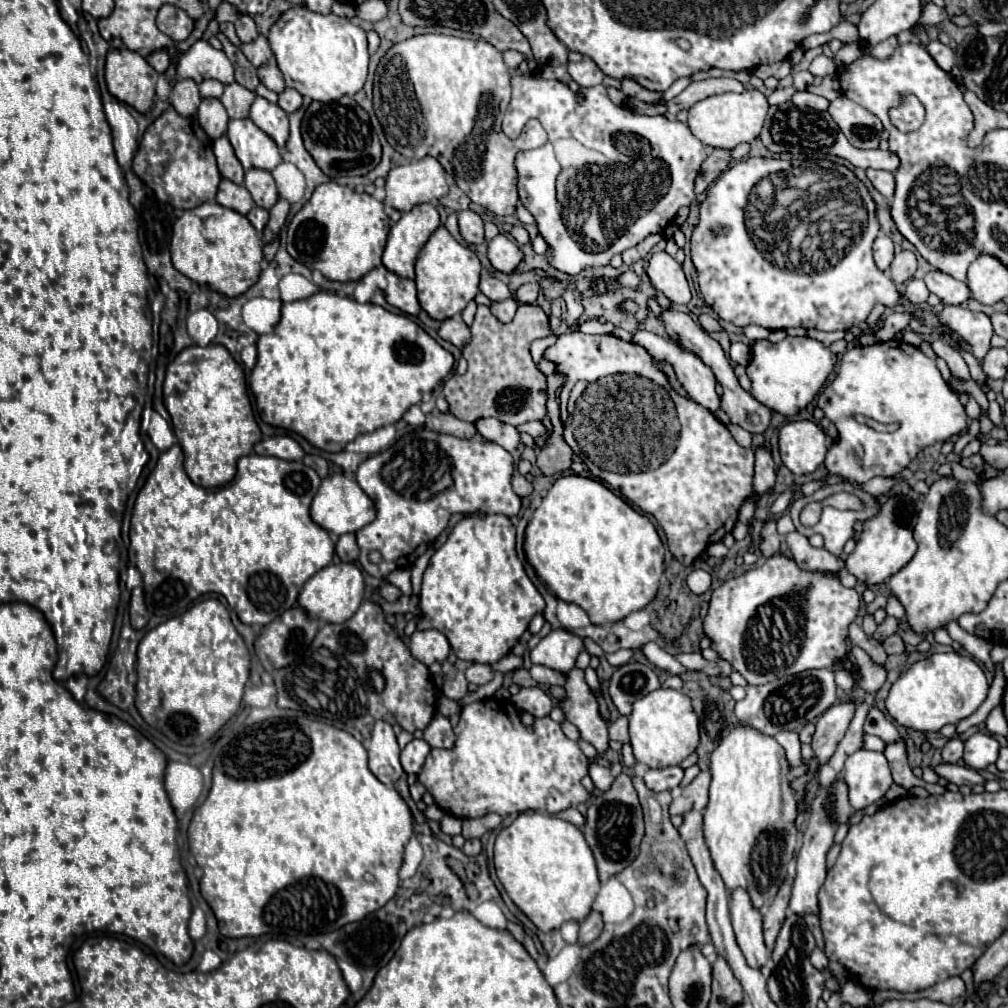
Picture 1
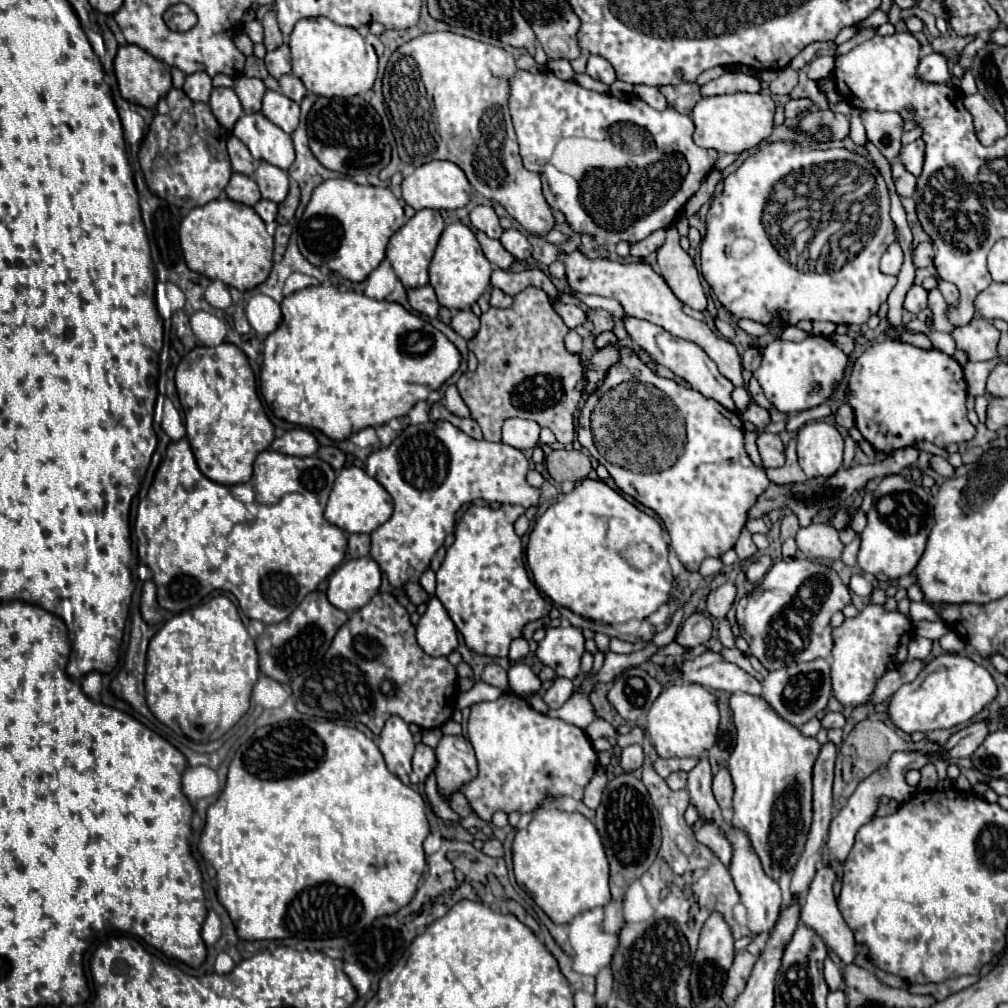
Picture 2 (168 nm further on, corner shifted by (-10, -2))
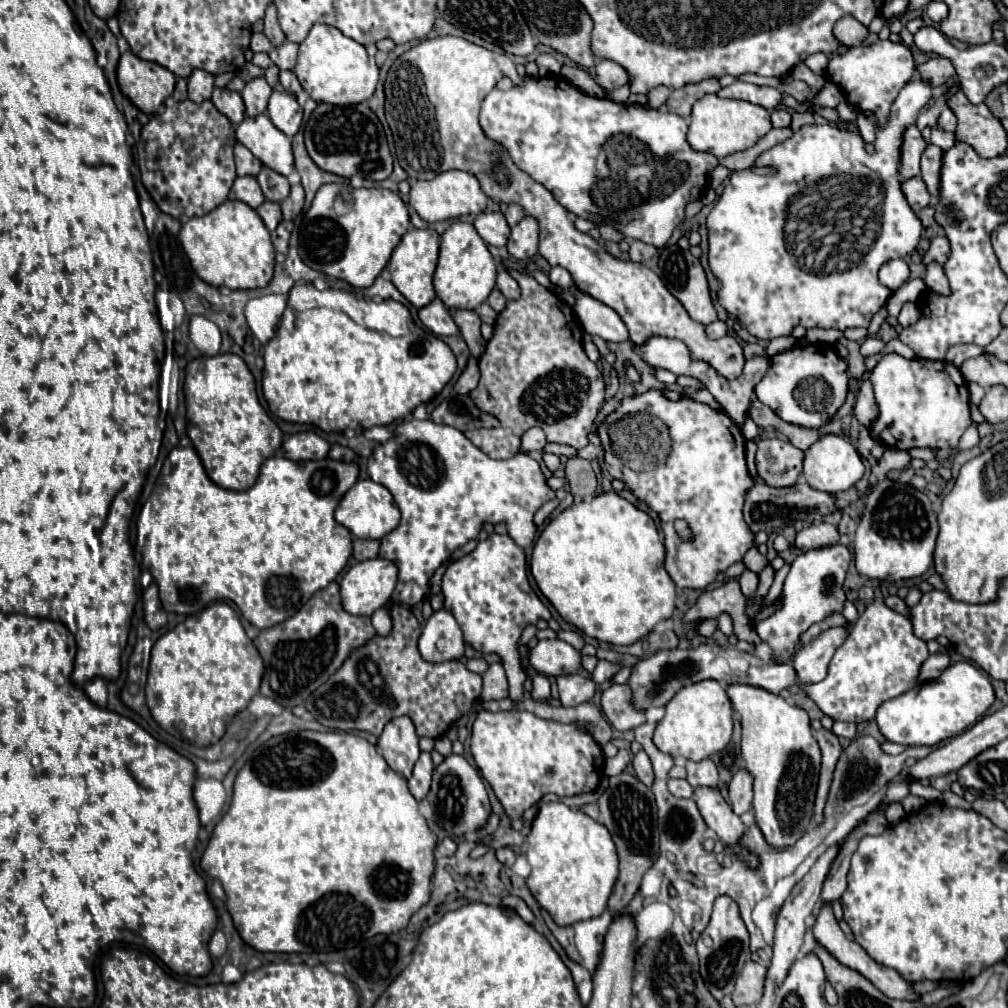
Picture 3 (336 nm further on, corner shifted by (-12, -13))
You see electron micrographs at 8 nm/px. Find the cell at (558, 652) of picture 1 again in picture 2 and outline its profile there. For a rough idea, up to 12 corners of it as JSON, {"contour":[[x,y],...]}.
{"contour":[[551,628],[537,658],[557,676],[579,674],[585,638],[581,628]]}

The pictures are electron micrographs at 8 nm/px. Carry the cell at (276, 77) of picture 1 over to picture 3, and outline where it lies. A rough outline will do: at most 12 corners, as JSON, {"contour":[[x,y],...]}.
{"contour":[[297,43],[273,47],[269,57],[279,69],[293,69]]}

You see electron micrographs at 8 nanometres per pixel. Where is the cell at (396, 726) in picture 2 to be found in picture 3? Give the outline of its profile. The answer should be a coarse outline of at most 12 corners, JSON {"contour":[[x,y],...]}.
{"contour":[[391,719],[377,749],[409,779],[421,753],[413,721]]}

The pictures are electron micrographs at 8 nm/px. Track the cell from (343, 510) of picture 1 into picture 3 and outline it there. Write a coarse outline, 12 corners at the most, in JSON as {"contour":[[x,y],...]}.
{"contour":[[359,479],[335,519],[359,539],[381,539],[401,513],[387,487]]}

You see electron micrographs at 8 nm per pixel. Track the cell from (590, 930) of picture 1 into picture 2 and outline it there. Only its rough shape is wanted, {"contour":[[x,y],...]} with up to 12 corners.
{"contour":[[615,776],[595,828],[611,866],[603,930],[623,926],[623,894],[661,846],[643,782]]}

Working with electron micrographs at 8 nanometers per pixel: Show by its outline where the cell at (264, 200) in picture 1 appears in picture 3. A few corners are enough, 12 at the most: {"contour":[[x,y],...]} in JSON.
{"contour":[[263,167],[257,183],[267,201],[281,203],[289,195],[289,181]]}

